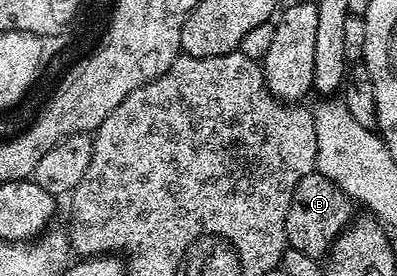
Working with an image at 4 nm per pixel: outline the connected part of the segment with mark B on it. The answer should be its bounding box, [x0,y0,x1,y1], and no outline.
[285,172,353,259]

